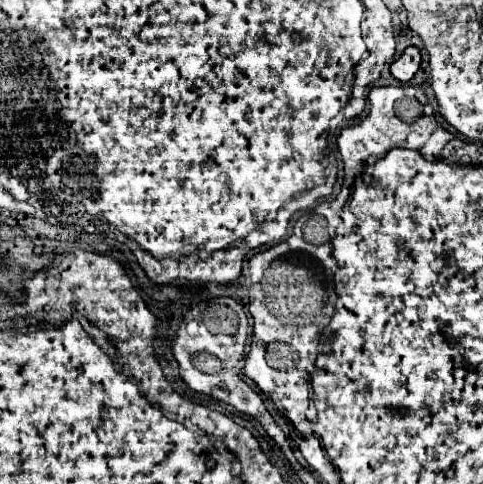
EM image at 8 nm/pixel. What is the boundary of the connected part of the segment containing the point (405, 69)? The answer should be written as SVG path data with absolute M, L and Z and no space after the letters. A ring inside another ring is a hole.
M408 46L398 60L392 62L390 66L390 72L396 80L400 82L408 82L420 68L420 52L416 46Z

